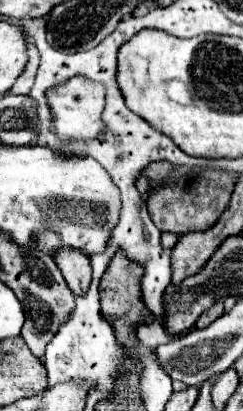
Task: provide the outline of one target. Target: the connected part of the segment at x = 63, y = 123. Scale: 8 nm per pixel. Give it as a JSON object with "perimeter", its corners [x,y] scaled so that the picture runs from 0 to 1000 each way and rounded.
{"perimeter":[[[309,185],[309,190],[276,195],[267,204],[210,214],[193,224],[193,243],[218,268],[218,307],[226,307],[226,326],[243,336],[358,341],[358,336],[416,326],[416,316],[424,316],[416,273],[424,273],[424,253],[432,253],[416,204],[374,204],[374,195],[350,195],[342,185]]]}

